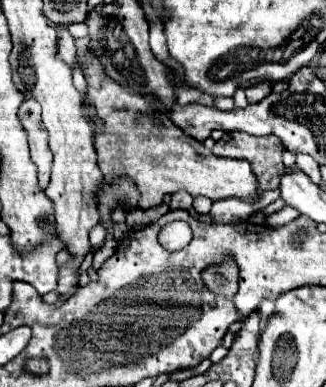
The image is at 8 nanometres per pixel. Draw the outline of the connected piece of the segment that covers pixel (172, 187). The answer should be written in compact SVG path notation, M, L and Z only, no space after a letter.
M87 55L85 63L85 77L89 83L87 99L97 107L97 115L105 121L105 129L95 133L99 167L107 181L111 181L115 175L131 177L141 191L141 209L157 207L165 193L177 193L181 189L185 189L193 197L203 195L211 201L237 197L253 205L261 199L259 181L247 161L215 157L195 137L187 137L183 131L171 125L171 121L157 125L149 117L143 117L151 115L153 111L153 105L145 97L127 93L117 83L111 83L95 57Z

